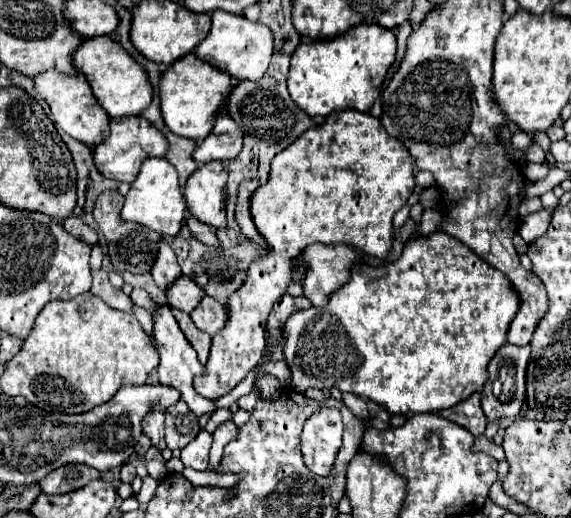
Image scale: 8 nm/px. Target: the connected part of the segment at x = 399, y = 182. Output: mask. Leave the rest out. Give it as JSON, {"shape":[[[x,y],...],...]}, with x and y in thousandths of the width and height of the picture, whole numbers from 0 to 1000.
{"shape":[[[585,214],[571,226],[571,237],[553,249],[532,253],[518,276],[504,280],[497,292],[476,307],[476,330],[469,353],[452,361],[438,384],[438,415],[452,450],[466,465],[466,488],[448,496],[438,515],[427,550],[410,562],[399,577],[399,624],[392,639],[371,651],[368,693],[361,701],[361,724],[340,732],[340,751],[364,766],[382,770],[406,755],[459,693],[466,670],[466,616],[476,589],[501,566],[508,546],[525,546],[532,539],[529,515],[518,515],[518,500],[546,469],[609,469],[641,492],[673,500],[687,481],[687,423],[694,407],[715,388],[725,369],[725,319],[694,268],[687,268],[665,234],[644,218],[630,214]]]}

